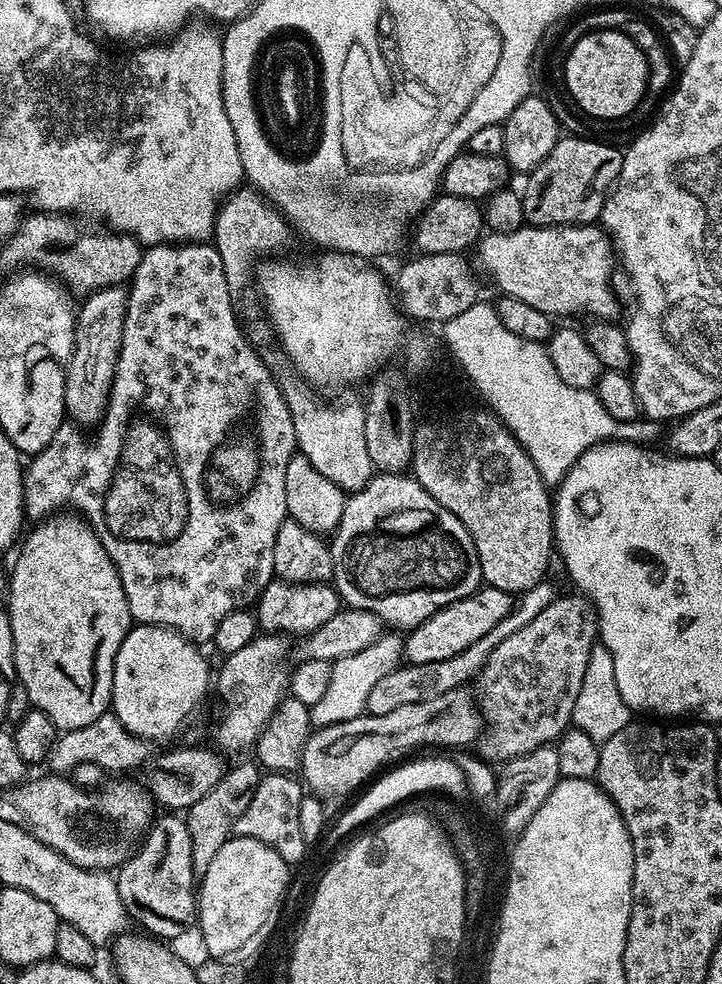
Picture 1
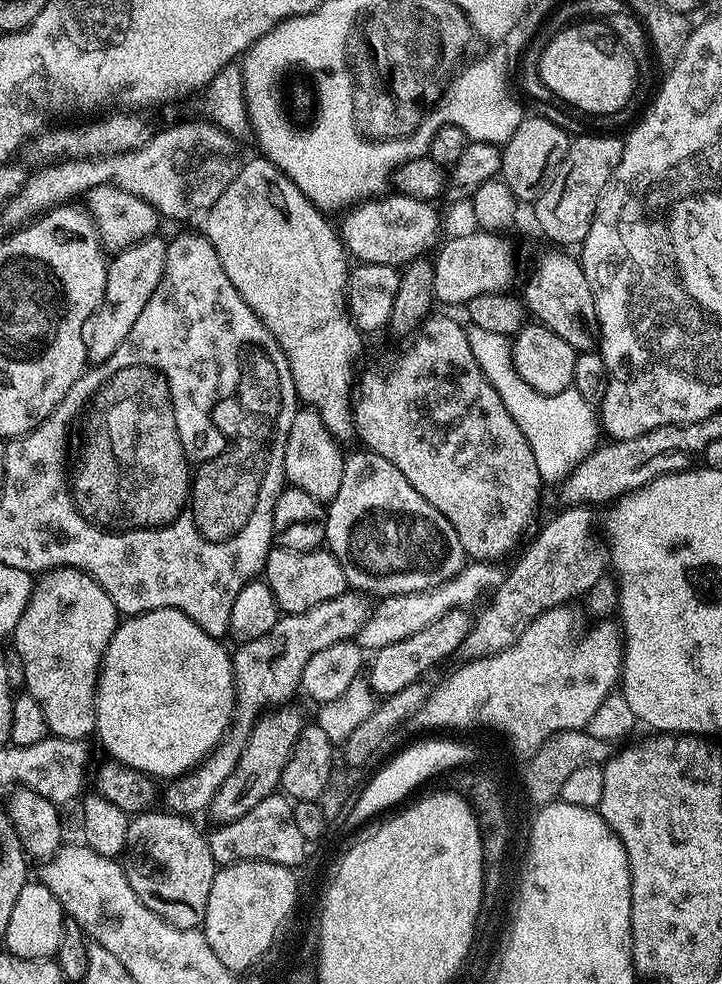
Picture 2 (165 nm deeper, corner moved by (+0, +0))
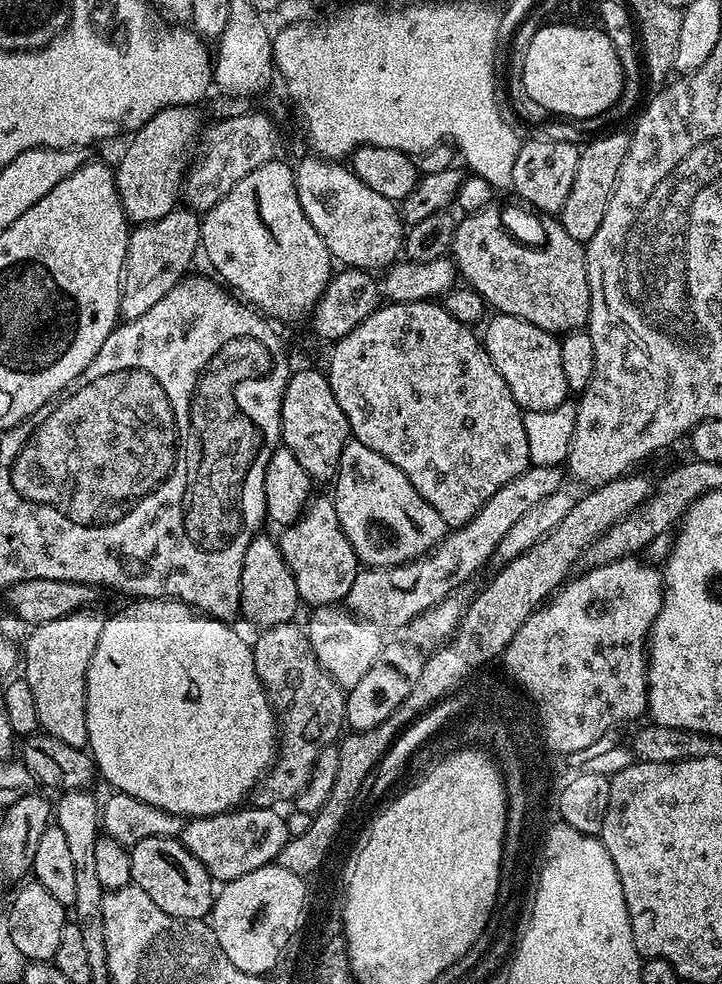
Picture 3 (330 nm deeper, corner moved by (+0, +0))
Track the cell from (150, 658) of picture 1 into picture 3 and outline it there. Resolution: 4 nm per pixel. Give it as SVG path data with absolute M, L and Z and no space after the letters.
M136 602L121 608L124 609L117 616L115 613L109 619L96 647L96 653L88 664L88 739L92 751L102 762L113 785L119 786L125 792L152 798L181 810L192 810L195 804L212 806L215 805L212 804L215 800L227 801L224 799L231 792L233 795L245 779L244 771L248 767L251 769L261 759L266 748L266 707L261 700L260 686L256 681L253 657L244 653L243 646L231 636L233 633L229 629L222 628L207 618L197 618L185 605L171 602Z

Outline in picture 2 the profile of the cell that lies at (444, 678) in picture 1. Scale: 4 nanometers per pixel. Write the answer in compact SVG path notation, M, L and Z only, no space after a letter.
M566 508L557 511L553 520L544 524L544 529L533 538L520 561L507 571L502 586L491 593L488 605L472 621L472 628L466 634L462 656L465 661L486 658L506 650L546 610L568 604L575 596L583 597L598 578L610 568L610 548L596 533L593 509Z

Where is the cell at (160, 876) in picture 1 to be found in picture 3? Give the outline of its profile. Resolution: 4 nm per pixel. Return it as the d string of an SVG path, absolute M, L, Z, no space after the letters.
M143 832L141 836L131 837L128 844L128 876L138 886L142 886L142 890L146 890L146 898L150 898L150 902L154 902L154 906L158 906L158 910L166 914L166 918L190 924L203 921L207 917L214 877L210 866L206 866L206 862L188 845L183 835L170 832Z

